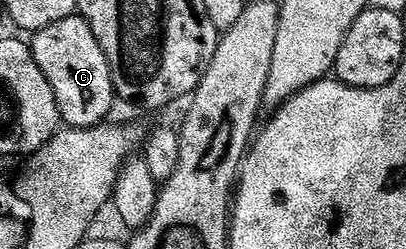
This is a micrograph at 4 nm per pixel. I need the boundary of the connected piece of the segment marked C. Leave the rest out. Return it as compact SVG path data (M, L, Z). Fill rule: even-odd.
M81 16L66 17L47 21L50 23L35 36L34 59L40 64L40 72L44 72L48 84L52 84L59 119L70 128L96 126L109 119L106 117L116 103L108 60L90 25Z

